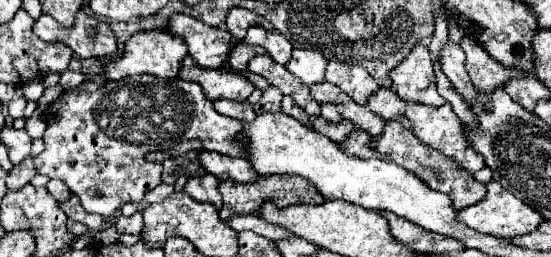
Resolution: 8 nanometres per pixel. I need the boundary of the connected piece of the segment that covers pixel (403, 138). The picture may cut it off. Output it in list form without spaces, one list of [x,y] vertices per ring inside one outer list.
[[[388,121],[382,135],[376,137],[372,145],[380,153],[388,153],[396,165],[400,165],[400,167],[412,171],[414,175],[418,175],[430,189],[446,193],[452,199],[452,205],[458,211],[462,211],[462,209],[466,209],[474,203],[480,203],[486,197],[486,185],[484,183],[476,181],[468,171],[462,171],[462,167],[458,167],[458,163],[454,163],[452,159],[446,159],[446,155],[442,155],[440,151],[434,151],[432,147],[426,147],[424,143],[418,143],[416,135],[408,129],[404,129],[396,121]]]

